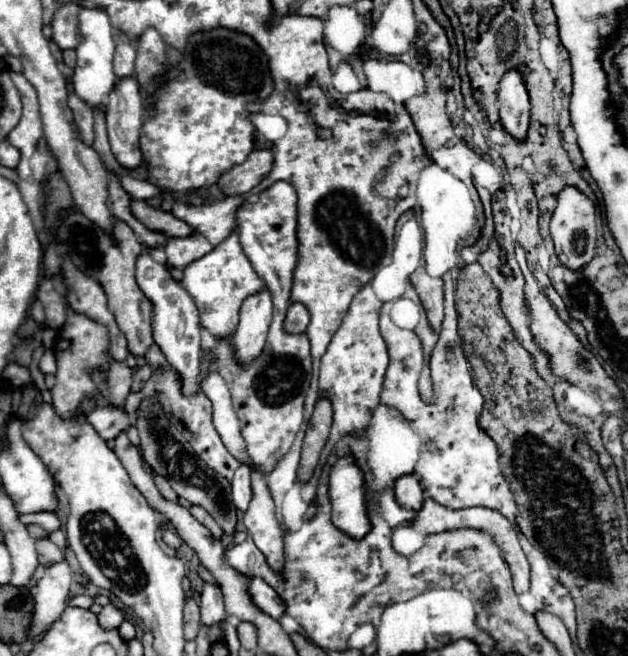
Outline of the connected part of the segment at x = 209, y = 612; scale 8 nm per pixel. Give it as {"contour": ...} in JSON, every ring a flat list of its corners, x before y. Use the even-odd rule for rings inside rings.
{"contour":[[206,582,204,590,202,590,202,602,200,602,200,612,202,612,202,624,210,624,210,622,220,622,222,618,226,618,226,610,224,610,224,594,220,590,218,584,214,582]]}

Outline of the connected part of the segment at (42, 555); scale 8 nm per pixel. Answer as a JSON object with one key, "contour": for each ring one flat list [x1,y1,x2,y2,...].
{"contour":[[48,536,36,540,36,550,38,550,38,560,40,560,40,564,44,564,44,566,48,566,50,562,64,560,64,554,60,552,60,548,58,548,56,544,50,542]]}

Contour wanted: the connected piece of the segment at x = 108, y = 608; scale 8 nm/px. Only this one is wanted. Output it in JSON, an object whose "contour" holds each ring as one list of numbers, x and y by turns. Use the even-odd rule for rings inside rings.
{"contour":[[110,602,110,604,106,604,104,608,102,608,102,612,98,614,98,622,102,622,102,628,118,628,120,624,122,624,122,620,124,620,124,616,122,616,122,612]]}

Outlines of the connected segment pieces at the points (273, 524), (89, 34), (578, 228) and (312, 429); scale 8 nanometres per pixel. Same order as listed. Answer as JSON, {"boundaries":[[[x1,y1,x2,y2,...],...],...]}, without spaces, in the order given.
{"boundaries":[[[258,470,254,472,254,500,244,514,244,524,256,546,266,554,270,566,274,566,274,570,280,570,284,532,280,530,280,524,274,516,274,502,270,498,266,478]],[[80,6,78,10,78,34,80,44,76,46,78,64,74,68,72,86,74,92,92,108,104,108,106,98,116,82,116,74,112,70,112,54,114,54,114,28,108,20,108,14,104,8,88,8]],[[566,186,558,194,558,206,552,214,550,232,554,238,556,254,564,266,578,270,584,264,588,264,596,252,596,206,594,202,588,196,584,196,578,188]],[[322,396,316,404,316,410,310,418,310,424,308,424,308,430,304,436,302,460,300,460,300,470,298,470,300,482,310,480,310,476,320,460,320,452,328,440,330,426,332,426,332,402,326,396]]]}

